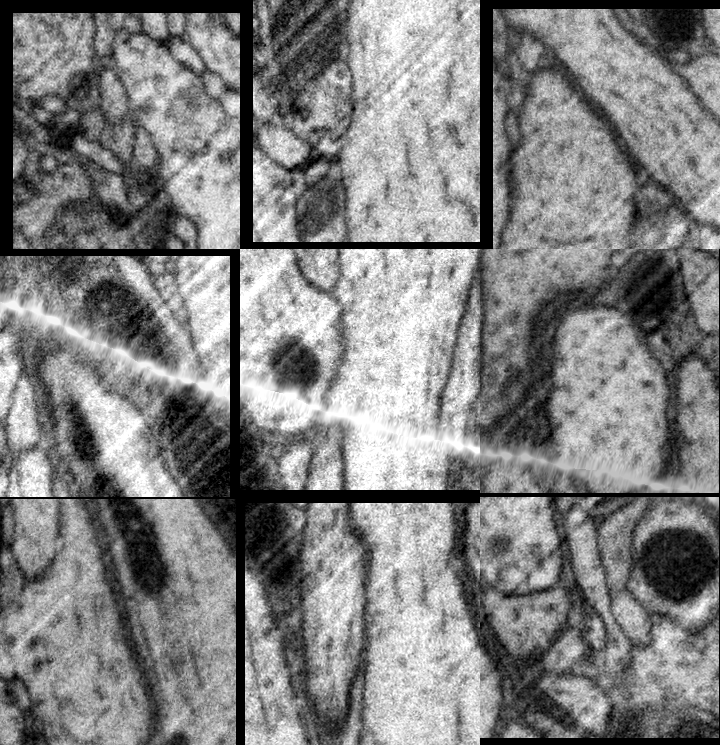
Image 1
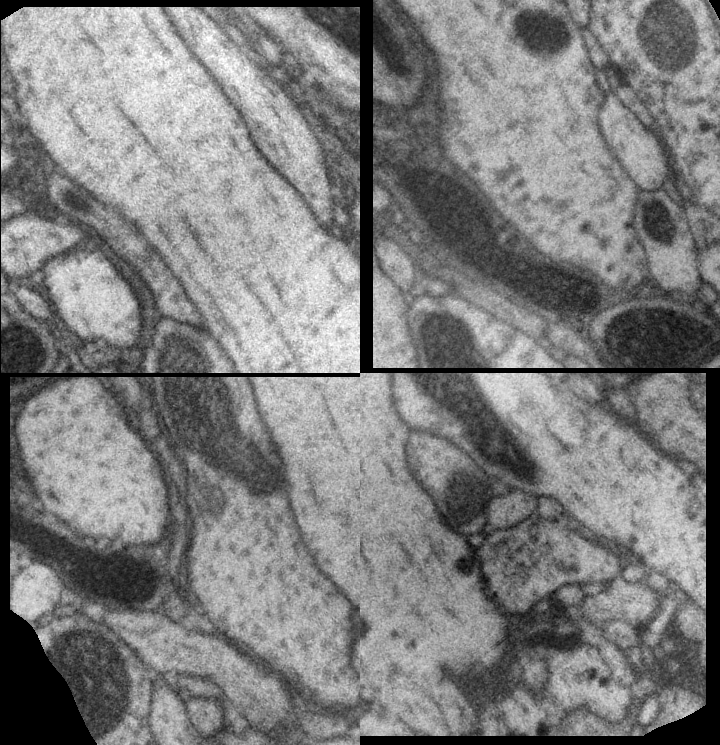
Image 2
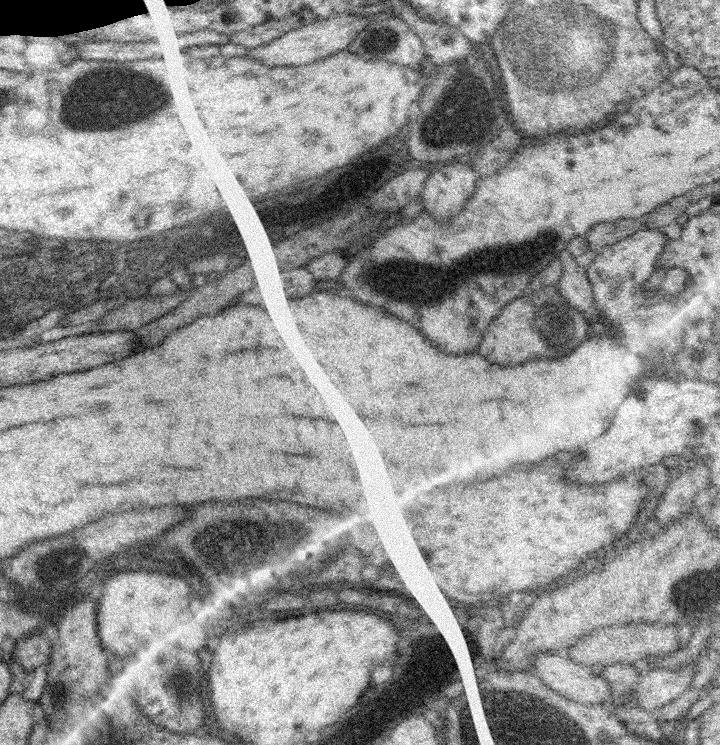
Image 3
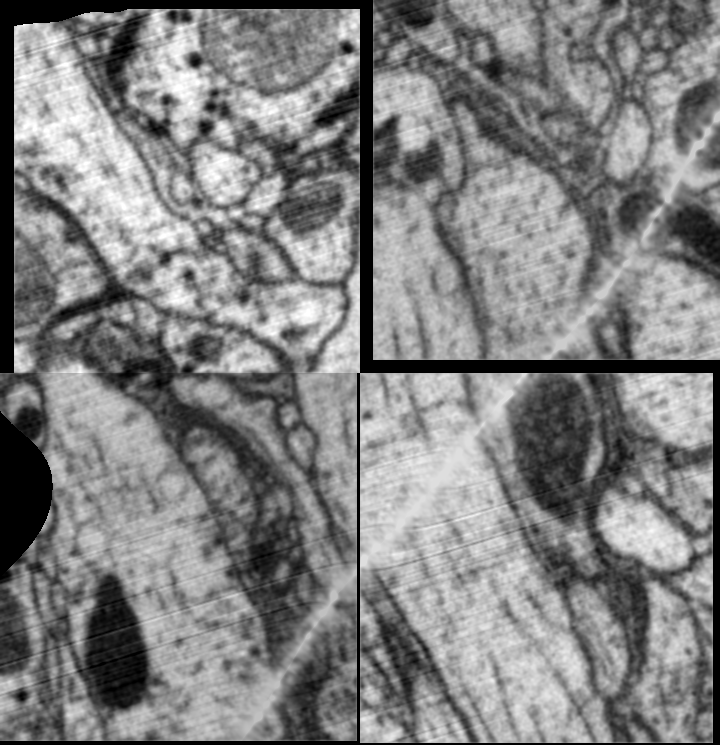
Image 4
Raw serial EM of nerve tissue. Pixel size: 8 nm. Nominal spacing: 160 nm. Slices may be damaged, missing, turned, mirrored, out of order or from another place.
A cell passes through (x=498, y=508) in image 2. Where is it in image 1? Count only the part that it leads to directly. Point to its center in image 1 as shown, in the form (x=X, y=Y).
(x=280, y=145)

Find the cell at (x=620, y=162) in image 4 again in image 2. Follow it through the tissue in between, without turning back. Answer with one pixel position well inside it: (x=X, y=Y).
(x=177, y=742)

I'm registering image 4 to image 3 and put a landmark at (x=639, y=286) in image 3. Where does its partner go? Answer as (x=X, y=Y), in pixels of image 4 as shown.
(x=233, y=143)

